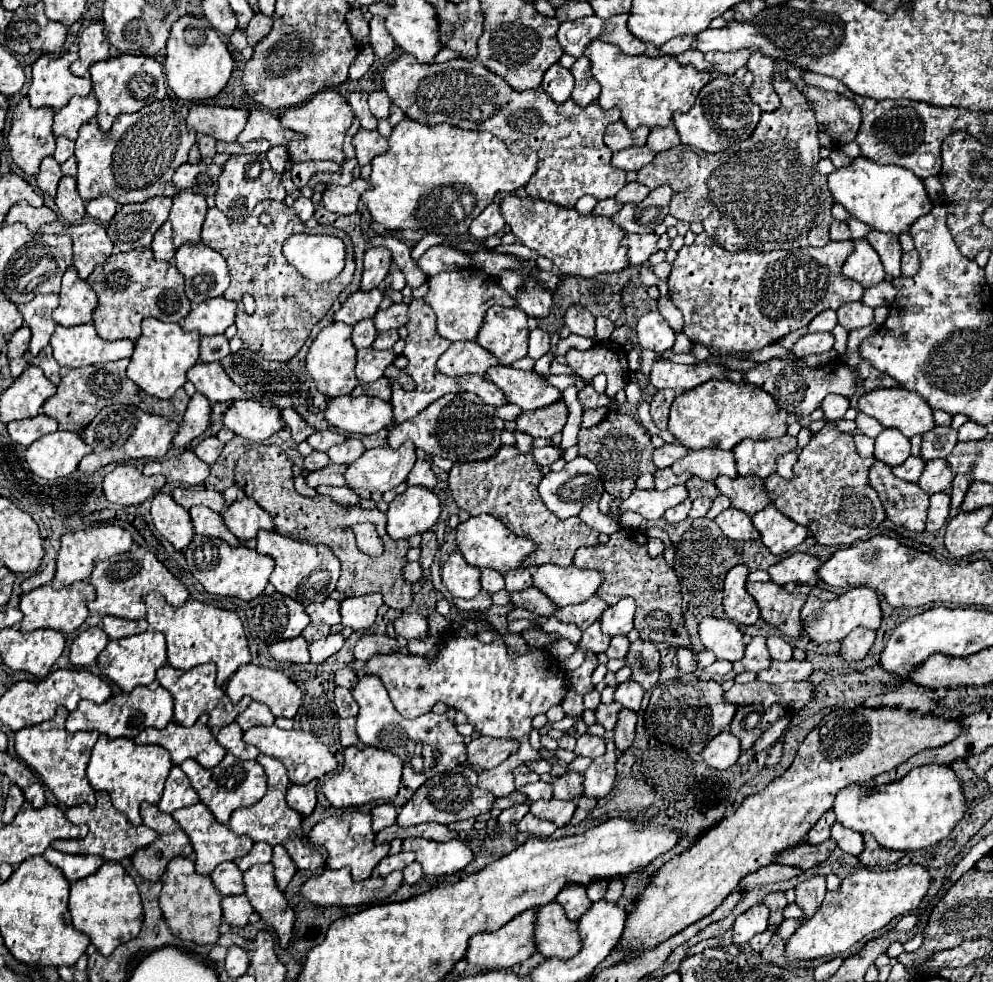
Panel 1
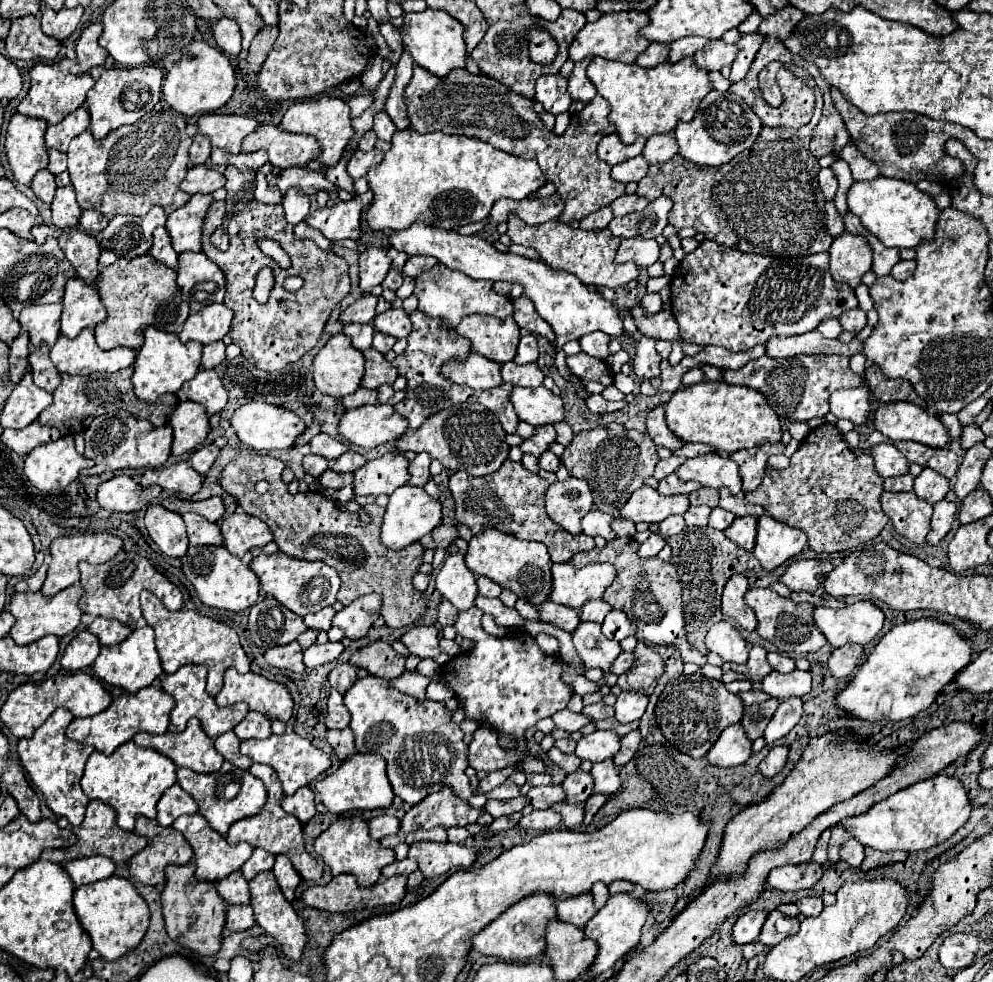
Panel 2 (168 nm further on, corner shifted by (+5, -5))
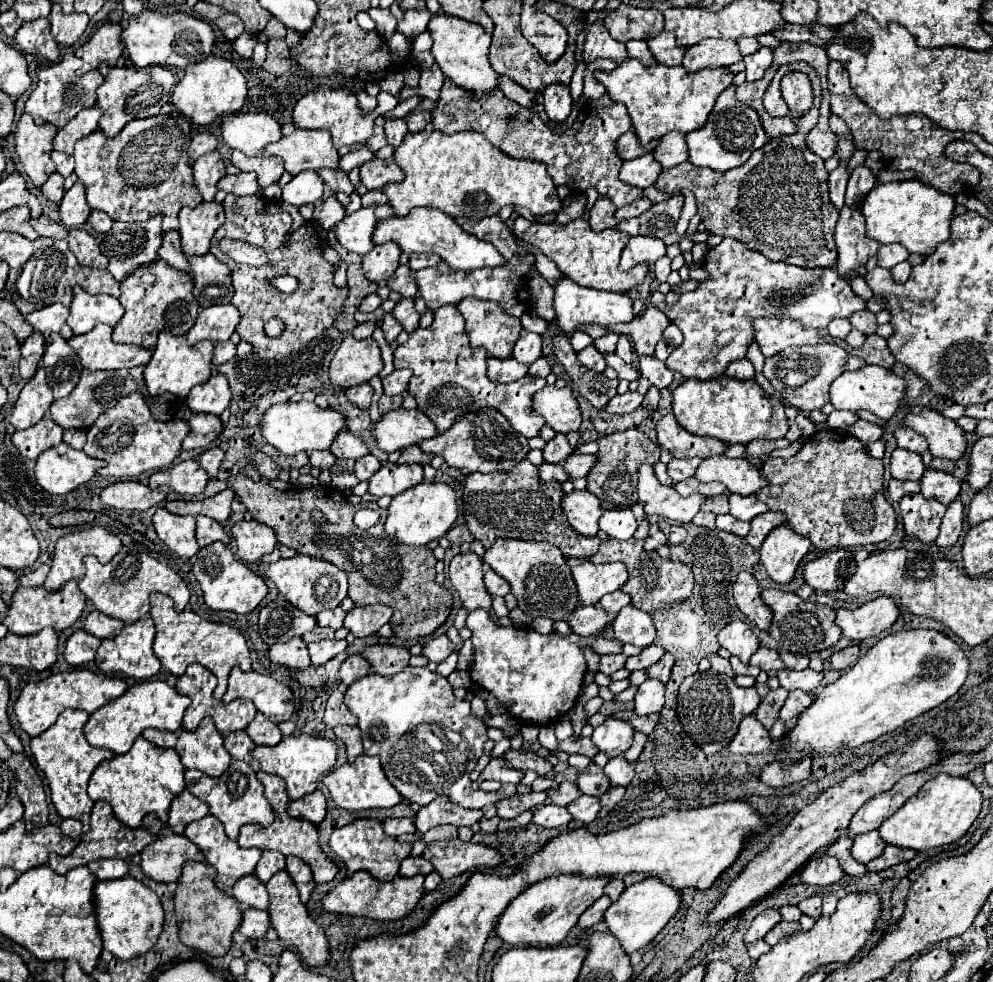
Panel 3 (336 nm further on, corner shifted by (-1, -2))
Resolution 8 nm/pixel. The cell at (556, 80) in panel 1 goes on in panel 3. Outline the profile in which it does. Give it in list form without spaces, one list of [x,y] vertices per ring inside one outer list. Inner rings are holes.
[[[552,83],[550,87],[546,87],[542,91],[542,95],[544,95],[544,111],[546,111],[548,119],[564,121],[570,115],[570,111],[572,111],[572,95],[570,95],[568,85]]]

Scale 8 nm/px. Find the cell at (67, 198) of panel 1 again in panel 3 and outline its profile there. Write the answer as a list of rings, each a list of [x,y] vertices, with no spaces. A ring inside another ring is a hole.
[[[76,181],[74,187],[64,193],[64,199],[60,203],[60,219],[66,227],[74,229],[88,219],[90,211],[92,209],[84,197],[84,185],[80,181]]]

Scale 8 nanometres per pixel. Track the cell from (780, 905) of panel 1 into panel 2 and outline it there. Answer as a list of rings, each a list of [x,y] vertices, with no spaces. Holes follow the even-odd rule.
[[[778,910],[768,914],[768,920],[758,936],[758,940],[764,946],[776,946],[778,942],[782,942],[788,936],[794,936],[798,932],[798,920],[796,918],[788,918],[784,914],[780,914]]]

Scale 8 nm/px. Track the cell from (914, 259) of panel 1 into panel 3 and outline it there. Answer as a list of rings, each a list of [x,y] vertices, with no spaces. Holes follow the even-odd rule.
[[[902,261],[892,269],[892,277],[896,283],[906,283],[910,277],[910,271],[912,271],[912,265],[908,261]]]

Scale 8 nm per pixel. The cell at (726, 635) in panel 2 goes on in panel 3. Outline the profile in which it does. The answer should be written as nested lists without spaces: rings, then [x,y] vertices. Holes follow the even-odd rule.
[[[732,621],[718,633],[720,647],[728,649],[734,657],[738,657],[742,663],[748,663],[752,653],[758,649],[760,641],[754,635],[754,631],[744,621]]]

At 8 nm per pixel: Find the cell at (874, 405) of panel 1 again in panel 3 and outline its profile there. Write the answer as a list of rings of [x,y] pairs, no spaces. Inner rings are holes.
[[[924,407],[922,411],[908,411],[902,419],[902,427],[918,431],[928,441],[928,449],[934,457],[956,461],[966,451],[964,431],[956,425],[956,421],[946,419],[934,409]]]

